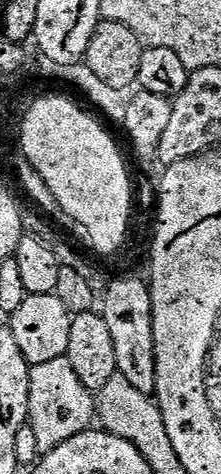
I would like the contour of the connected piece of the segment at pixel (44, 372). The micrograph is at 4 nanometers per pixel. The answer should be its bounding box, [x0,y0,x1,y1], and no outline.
[28,359,98,449]

